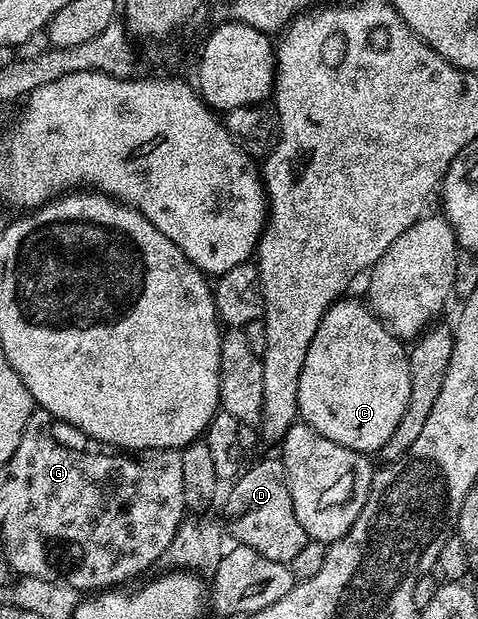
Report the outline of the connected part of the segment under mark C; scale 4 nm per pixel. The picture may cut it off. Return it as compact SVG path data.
M341 297L328 306L314 341L310 341L310 349L306 349L302 377L298 377L299 418L322 433L322 437L330 437L330 441L346 449L376 453L390 441L390 433L398 429L398 421L406 413L406 401L410 401L408 351L384 322L372 314L367 302L348 298Z

